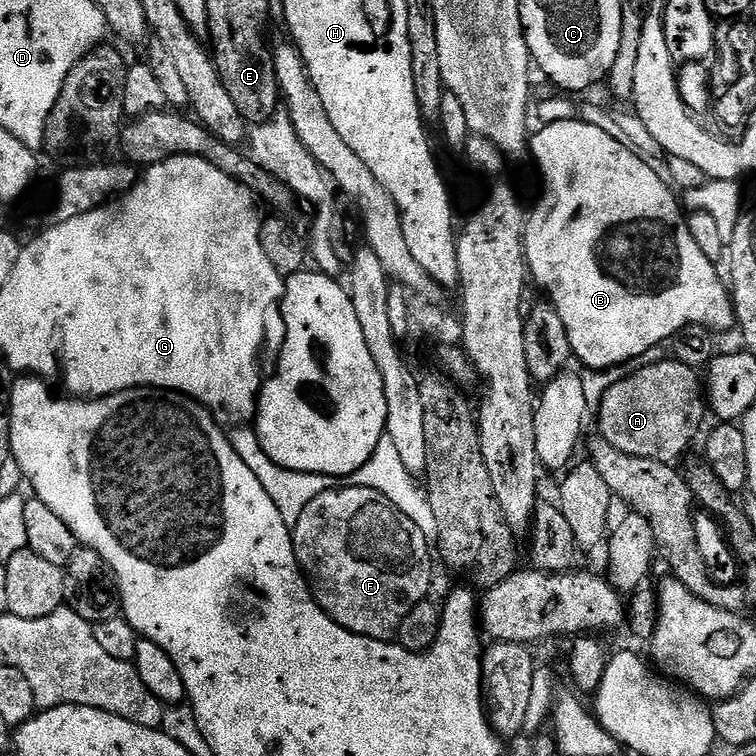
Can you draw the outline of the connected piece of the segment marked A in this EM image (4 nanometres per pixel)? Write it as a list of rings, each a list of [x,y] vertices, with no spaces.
[[[665,358],[614,383],[602,396],[600,407],[596,411],[601,439],[632,457],[650,458],[652,461],[675,465],[686,448],[696,440],[698,427],[706,409],[704,388],[698,376],[699,373],[685,363]]]

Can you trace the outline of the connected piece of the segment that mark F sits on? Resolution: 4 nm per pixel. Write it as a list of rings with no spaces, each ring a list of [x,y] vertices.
[[[340,486],[318,494],[318,498],[302,510],[302,518],[291,525],[290,531],[296,561],[300,563],[300,570],[318,606],[334,623],[354,634],[391,641],[400,631],[402,618],[406,618],[418,602],[429,599],[432,572],[420,568],[420,563],[428,556],[429,545],[418,526],[414,526],[386,494],[378,494],[378,490]]]

